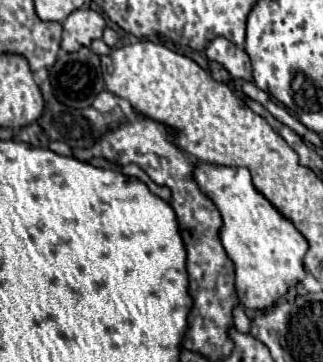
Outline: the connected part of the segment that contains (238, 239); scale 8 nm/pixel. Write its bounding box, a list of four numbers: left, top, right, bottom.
[193,163,307,309]

